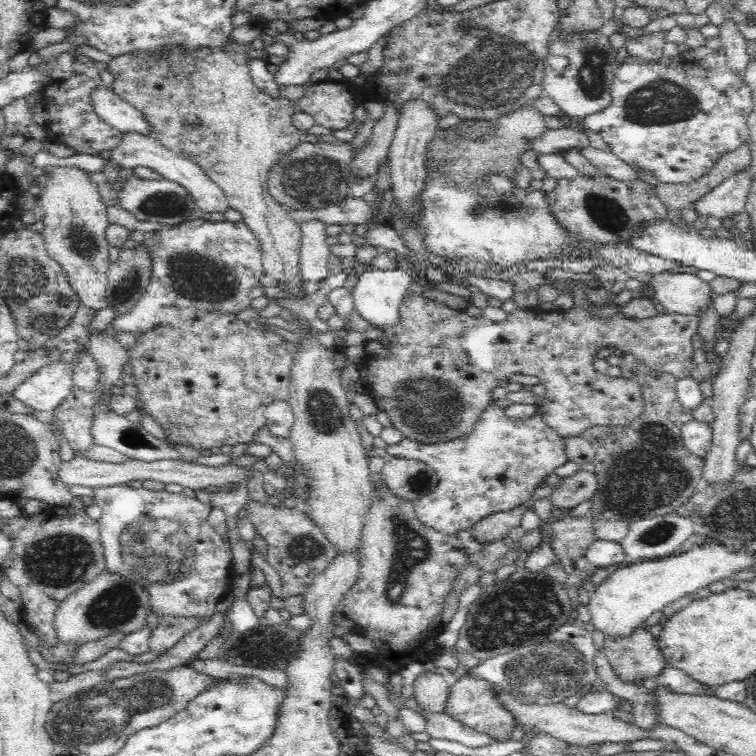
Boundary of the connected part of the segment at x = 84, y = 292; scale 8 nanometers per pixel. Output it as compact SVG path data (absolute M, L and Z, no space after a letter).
M47 165L44 170L48 177L48 184L39 194L37 200L40 200L44 211L43 243L46 244L47 255L50 255L50 258L63 268L68 284L78 299L79 306L87 308L88 312L98 312L106 306L104 293L108 267L111 262L108 258L110 248L105 238L106 230L109 228L107 207L101 201L98 193L99 187L94 186L86 178L86 174L78 169L58 169L58 167Z

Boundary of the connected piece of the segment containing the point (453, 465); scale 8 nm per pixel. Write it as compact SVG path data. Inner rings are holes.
M496 399L483 408L474 430L462 439L434 446L403 438L397 444L388 445L386 450L388 458L416 460L435 472L438 484L434 492L413 500L411 503L415 519L422 526L431 528L444 536L465 534L476 521L489 514L509 511L516 506L526 504L538 488L546 486L546 478L569 461L568 453L566 453L566 440L554 431L540 414L529 419L510 416L506 413L506 407L502 408L500 404L496 404Z

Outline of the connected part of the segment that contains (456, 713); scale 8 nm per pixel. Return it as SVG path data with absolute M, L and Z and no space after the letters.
M468 669L461 678L450 681L449 695L445 704L445 715L483 734L486 733L508 740L518 721L498 694L499 692L496 691L494 684L490 683L482 675L478 675L478 672L474 671L474 669Z

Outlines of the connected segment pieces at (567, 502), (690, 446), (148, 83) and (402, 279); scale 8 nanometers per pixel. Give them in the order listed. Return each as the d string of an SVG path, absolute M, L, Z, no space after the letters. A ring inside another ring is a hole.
M580 470L570 477L562 478L562 484L554 492L553 508L555 510L571 509L580 506L588 500L592 501L600 490L600 481L595 471L589 472Z
M693 419L683 424L680 432L679 441L683 451L689 456L705 460L713 439L711 424Z
M233 41L222 51L207 51L197 56L181 58L174 54L168 58L169 66L165 63L157 64L155 60L138 51L118 56L108 64L108 70L114 77L113 92L147 116L155 129L152 136L154 141L174 155L200 166L222 188L228 197L230 208L242 216L241 223L260 245L263 274L278 282L274 286L282 290L284 298L294 302L306 300L308 292L304 288L305 280L299 267L302 243L300 223L270 194L269 189L272 168L282 156L292 152L300 144L302 132L298 132L291 122L295 114L294 106L284 98L272 100L256 88L247 69L247 59L253 56L249 45Z
M369 265L360 276L360 282L352 291L359 314L377 325L392 324L399 318L399 308L407 293L414 289L413 276L406 268L376 268Z

